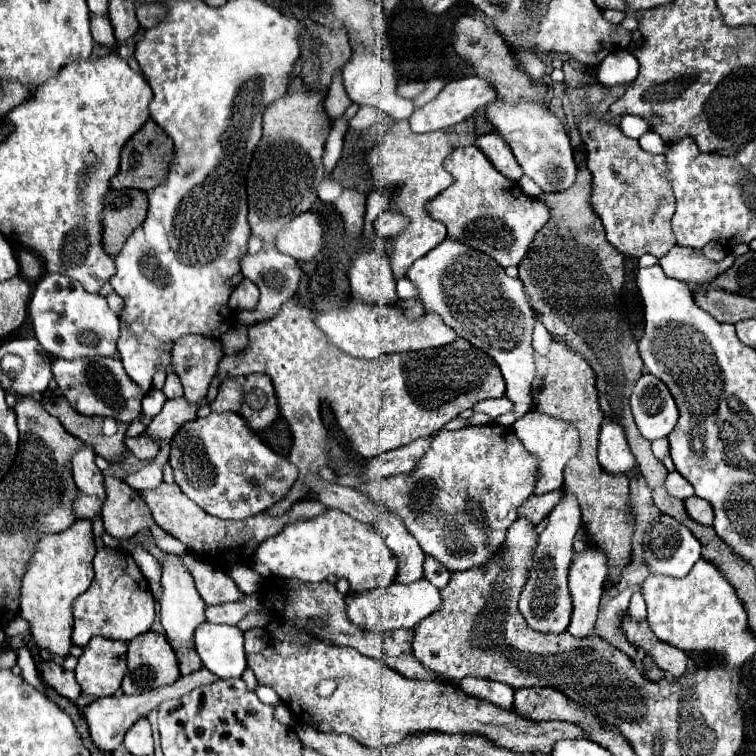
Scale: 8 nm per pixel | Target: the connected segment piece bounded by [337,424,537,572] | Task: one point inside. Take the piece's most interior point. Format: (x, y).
(459, 501)

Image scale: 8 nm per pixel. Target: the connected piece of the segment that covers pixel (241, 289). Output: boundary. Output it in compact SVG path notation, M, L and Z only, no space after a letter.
M241 280L239 286L233 290L231 294L231 300L229 300L229 306L235 310L235 312L241 312L241 310L249 310L249 308L255 308L259 300L259 288L251 282L251 280Z

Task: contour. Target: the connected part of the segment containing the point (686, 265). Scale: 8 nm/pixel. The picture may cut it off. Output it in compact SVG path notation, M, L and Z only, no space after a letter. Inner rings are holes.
M673 246L663 258L659 258L661 268L675 280L687 282L687 284L703 284L705 280L713 280L719 274L723 274L727 268L731 268L735 262L733 254L727 254L725 260L713 262L707 260L701 250L685 248L685 246Z

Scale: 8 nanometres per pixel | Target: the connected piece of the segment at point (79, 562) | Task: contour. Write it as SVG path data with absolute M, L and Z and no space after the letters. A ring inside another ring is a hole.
M77 520L69 530L41 538L37 544L37 552L25 572L21 588L21 618L29 622L35 646L41 650L49 650L51 656L57 660L67 658L73 646L71 604L89 588L93 580L95 552L97 548L93 542L91 520Z

